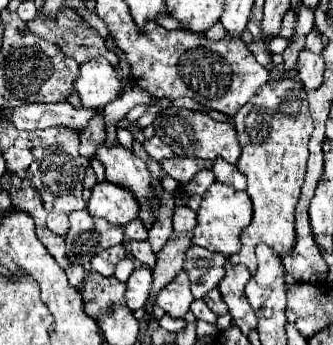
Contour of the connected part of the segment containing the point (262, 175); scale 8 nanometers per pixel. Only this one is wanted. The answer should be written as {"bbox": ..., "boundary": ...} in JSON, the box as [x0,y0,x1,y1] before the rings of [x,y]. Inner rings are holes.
{"bbox":[232,77,312,273],"boundary":[[[286,77],[264,83],[256,95],[234,115],[236,131],[242,145],[238,169],[248,177],[248,195],[254,203],[252,223],[242,231],[242,251],[232,255],[232,263],[242,263],[256,273],[254,249],[260,241],[268,243],[280,257],[294,247],[294,207],[306,175],[308,139],[312,135],[312,117],[308,113],[308,97],[304,87]],[[284,97],[284,107],[282,107]]]}

